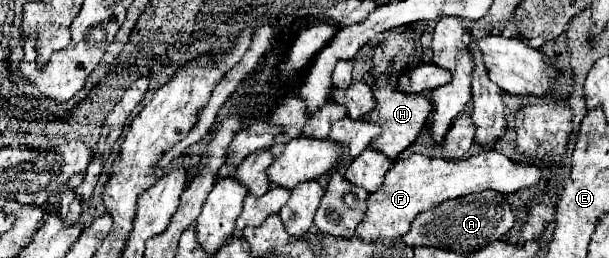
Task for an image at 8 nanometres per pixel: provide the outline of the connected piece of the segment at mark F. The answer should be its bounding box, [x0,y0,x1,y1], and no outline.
[356,150,542,240]

